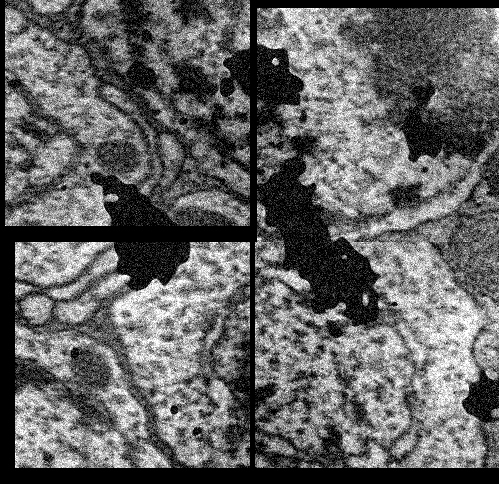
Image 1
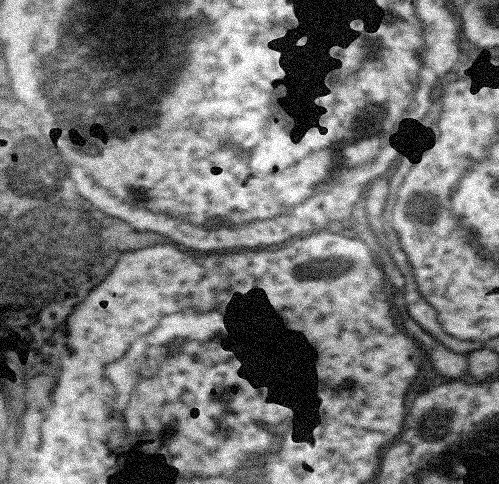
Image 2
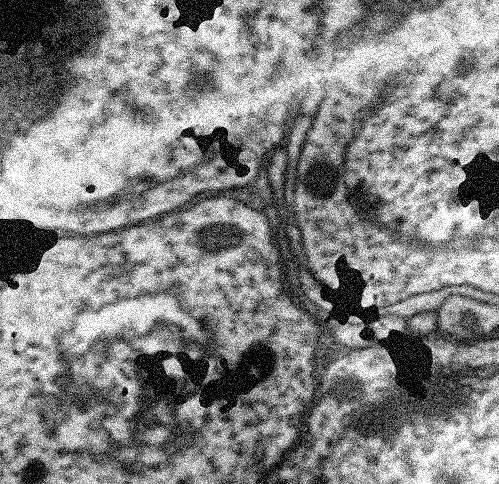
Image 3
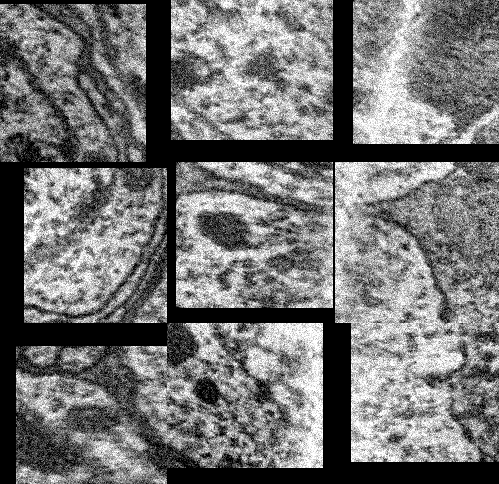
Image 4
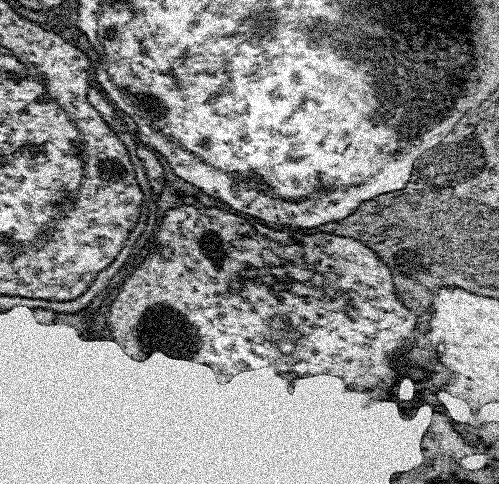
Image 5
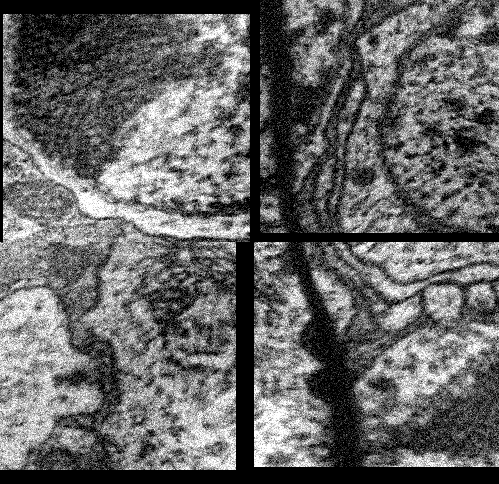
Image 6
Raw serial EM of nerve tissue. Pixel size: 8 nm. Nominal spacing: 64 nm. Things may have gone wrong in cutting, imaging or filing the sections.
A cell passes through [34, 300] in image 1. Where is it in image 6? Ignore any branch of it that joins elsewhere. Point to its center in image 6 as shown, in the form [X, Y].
[443, 302]

